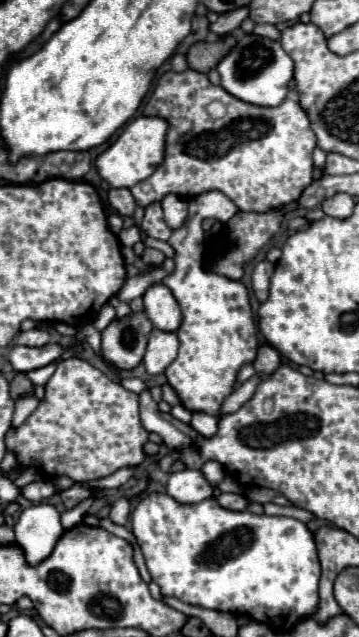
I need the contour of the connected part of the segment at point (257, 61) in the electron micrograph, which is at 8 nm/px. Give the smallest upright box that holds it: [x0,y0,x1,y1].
[216,34,294,106]

